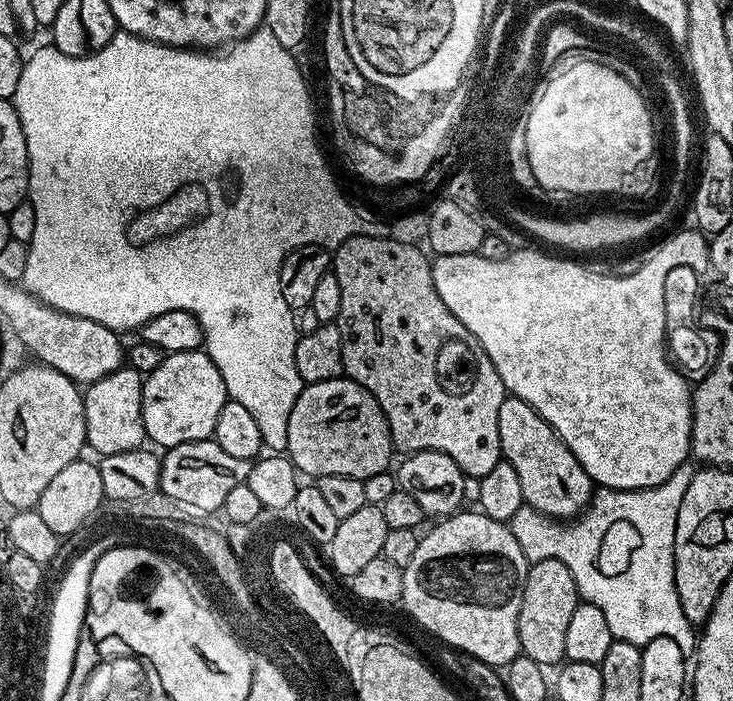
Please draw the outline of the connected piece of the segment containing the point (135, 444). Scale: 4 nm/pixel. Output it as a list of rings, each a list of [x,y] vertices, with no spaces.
[[[121,366],[114,374],[83,389],[84,438],[89,449],[100,452],[101,457],[123,452],[135,452],[145,443],[142,418],[144,380],[134,369]]]

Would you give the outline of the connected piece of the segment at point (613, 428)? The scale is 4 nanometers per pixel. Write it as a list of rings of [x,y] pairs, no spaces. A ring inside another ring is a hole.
[[[688,222],[683,228],[676,224],[664,236],[664,241],[653,252],[648,252],[644,260],[640,260],[629,272],[621,276],[599,276],[588,268],[579,268],[568,260],[559,260],[556,256],[547,256],[544,252],[535,252],[532,246],[520,251],[509,251],[506,258],[491,260],[482,258],[478,254],[467,256],[466,254],[454,254],[453,256],[436,256],[432,264],[432,281],[436,292],[440,295],[445,308],[465,328],[463,331],[486,353],[494,370],[498,374],[505,389],[511,395],[517,396],[522,402],[526,402],[542,418],[542,422],[548,431],[556,437],[561,450],[571,463],[573,470],[586,485],[601,492],[613,494],[635,494],[638,492],[653,492],[658,488],[665,488],[673,483],[672,479],[684,468],[688,455],[694,452],[694,445],[688,440],[688,388],[684,388],[684,380],[676,372],[672,372],[672,364],[664,356],[664,339],[661,333],[661,293],[660,284],[668,268],[675,264],[693,265],[701,262],[702,257],[712,248],[712,236],[699,228],[696,224]]]

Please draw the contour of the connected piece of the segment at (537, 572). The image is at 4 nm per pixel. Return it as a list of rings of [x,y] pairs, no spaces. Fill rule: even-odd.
[[[549,560],[535,561],[527,569],[523,581],[522,606],[518,614],[520,650],[523,655],[534,658],[540,668],[551,670],[564,660],[562,634],[566,634],[566,618],[570,618],[570,610],[578,601],[566,570]]]

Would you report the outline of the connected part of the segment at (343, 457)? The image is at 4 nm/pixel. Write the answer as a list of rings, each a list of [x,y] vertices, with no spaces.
[[[337,378],[301,387],[288,419],[286,452],[293,465],[311,478],[352,476],[367,481],[387,466],[394,445],[375,398],[361,384]]]

